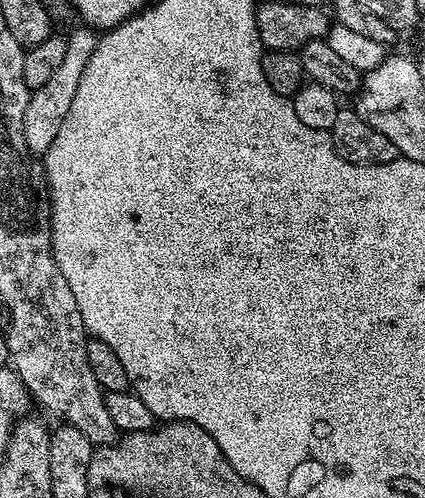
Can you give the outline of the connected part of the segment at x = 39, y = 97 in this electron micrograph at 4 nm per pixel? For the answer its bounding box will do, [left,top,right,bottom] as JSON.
[24,27,99,155]

